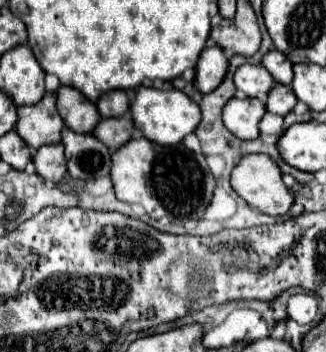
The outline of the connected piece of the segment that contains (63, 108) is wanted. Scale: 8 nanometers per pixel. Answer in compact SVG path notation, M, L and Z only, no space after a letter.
M60 86L56 90L56 108L66 128L76 132L92 132L96 122L100 122L100 114L92 102L84 98L72 86Z

